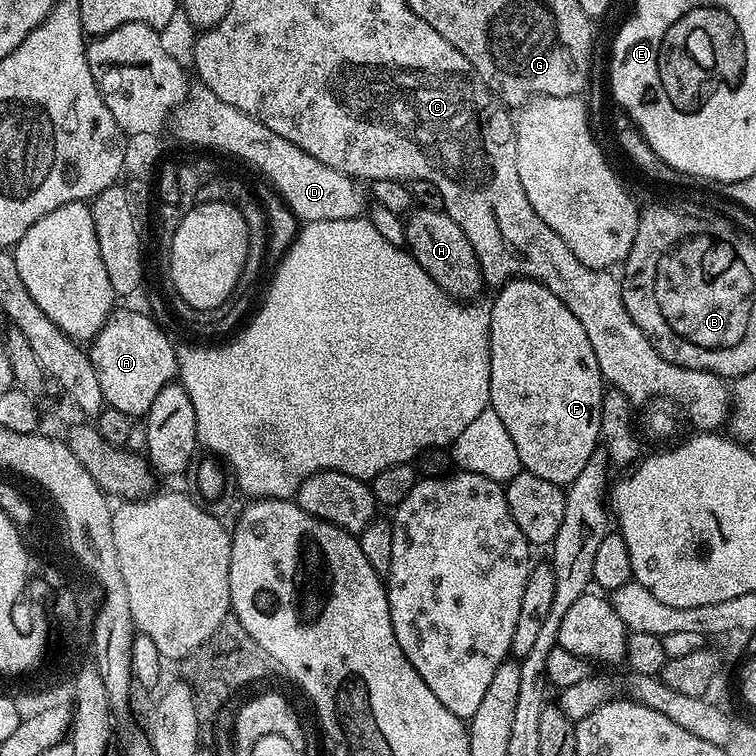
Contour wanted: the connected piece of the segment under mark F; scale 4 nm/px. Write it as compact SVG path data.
M517 278L508 281L499 289L496 301L490 304L490 407L502 418L502 423L506 425L506 431L510 433L510 439L514 441L514 446L518 450L521 469L530 474L538 474L538 478L546 478L546 482L554 482L561 486L567 486L582 474L582 469L586 467L586 462L598 451L601 443L600 423L602 422L602 402L606 391L606 381L600 373L598 358L594 358L594 346L590 346L590 338L586 338L586 330L582 330L582 322L566 310L562 298L554 295L546 285L540 284L536 280L526 280Z

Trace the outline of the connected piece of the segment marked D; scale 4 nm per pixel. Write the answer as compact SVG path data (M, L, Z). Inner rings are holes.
M196 86L189 91L174 113L170 132L171 128L184 144L213 148L216 152L225 152L228 156L237 156L253 164L272 183L274 191L287 202L297 221L313 224L327 220L354 220L365 215L366 188L361 181L318 162L318 158L310 158L306 150L282 138L282 134L274 134L270 126L238 110L238 106L222 102L222 98L218 98L218 94L209 88Z

